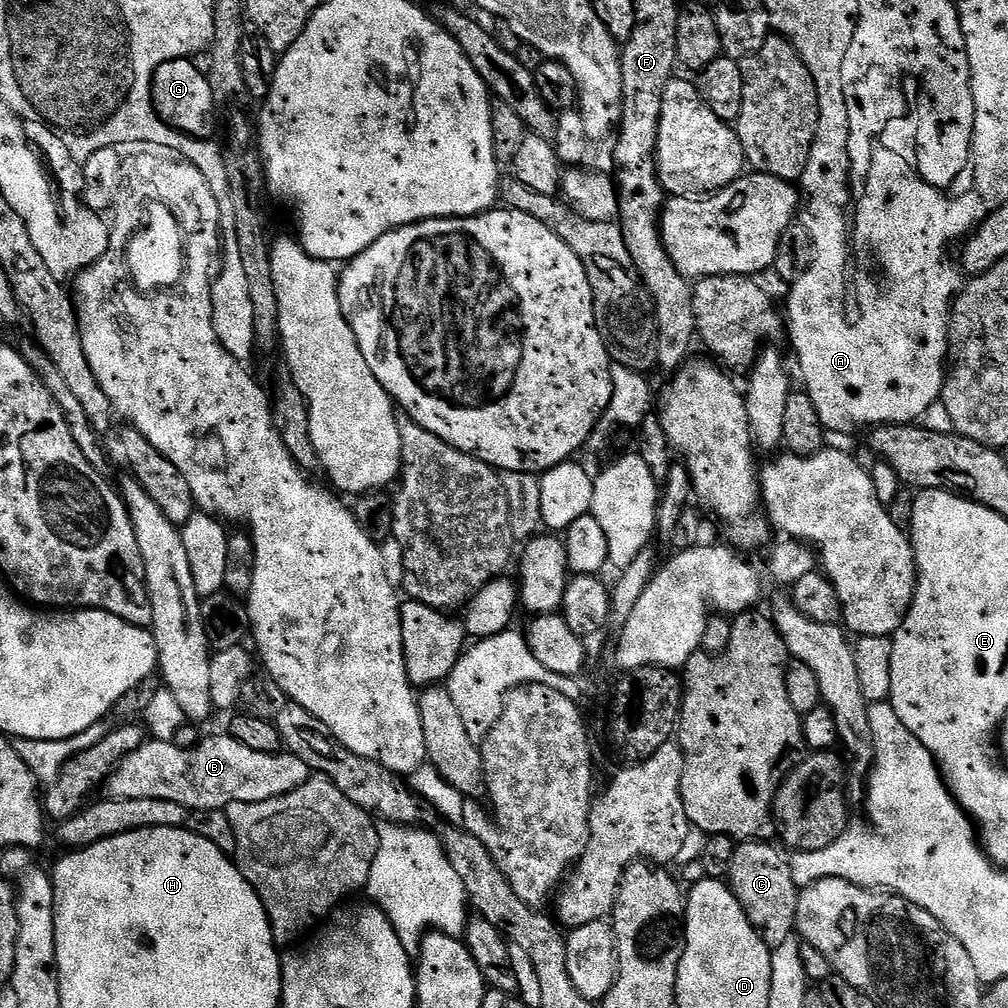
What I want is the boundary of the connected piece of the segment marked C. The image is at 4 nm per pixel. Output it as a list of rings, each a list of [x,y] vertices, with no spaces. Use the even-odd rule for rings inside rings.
[[[748,838],[737,843],[734,858],[726,869],[726,883],[744,907],[750,922],[760,931],[769,948],[773,949],[793,935],[798,886],[791,873],[789,857],[760,839],[764,838]]]

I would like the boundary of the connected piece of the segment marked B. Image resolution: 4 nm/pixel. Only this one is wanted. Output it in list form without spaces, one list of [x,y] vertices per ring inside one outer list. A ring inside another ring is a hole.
[[[231,734],[224,736],[205,735],[200,743],[192,748],[183,748],[171,740],[155,738],[145,739],[134,751],[126,753],[116,764],[114,771],[107,777],[106,787],[109,797],[142,798],[154,796],[163,800],[181,804],[185,810],[202,808],[224,808],[234,800],[268,800],[271,796],[281,796],[283,792],[297,788],[310,778],[309,761],[293,752],[263,752],[252,750],[242,742],[235,740]]]

